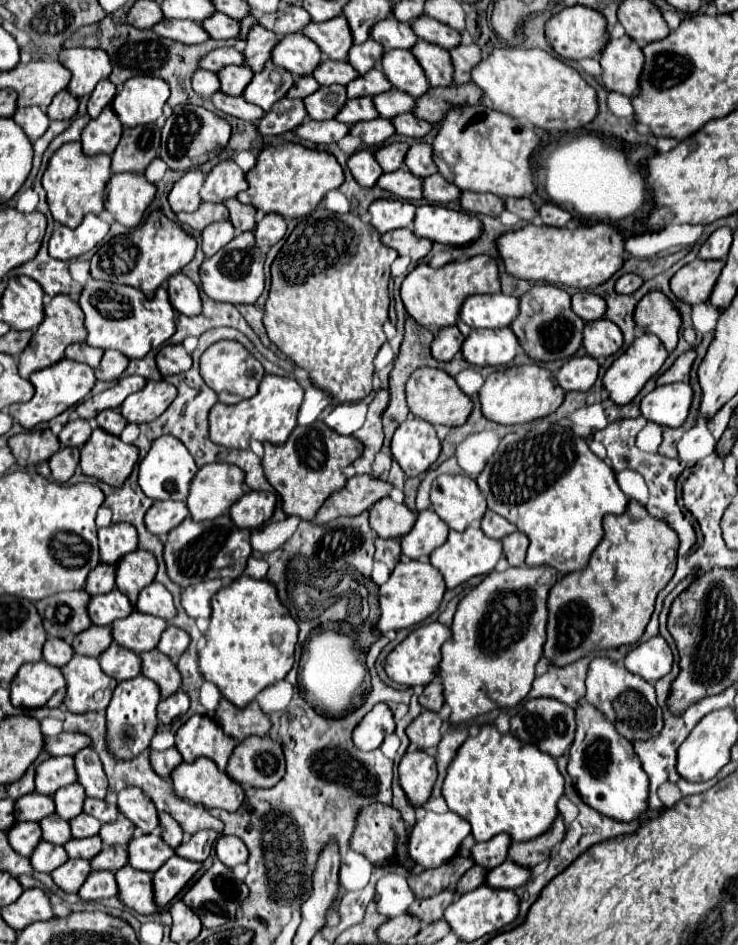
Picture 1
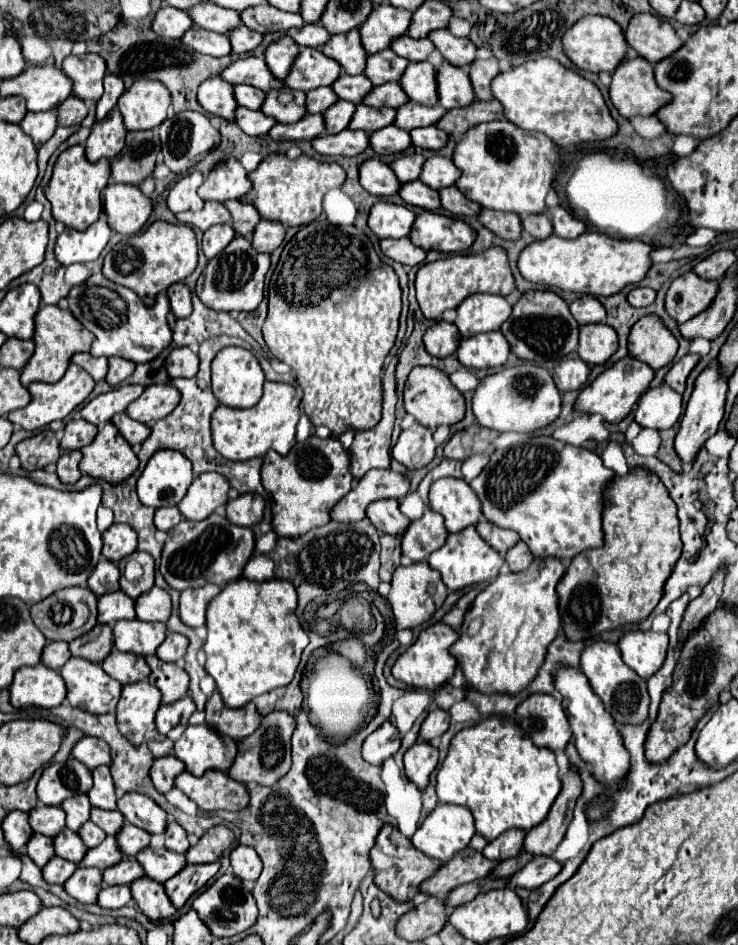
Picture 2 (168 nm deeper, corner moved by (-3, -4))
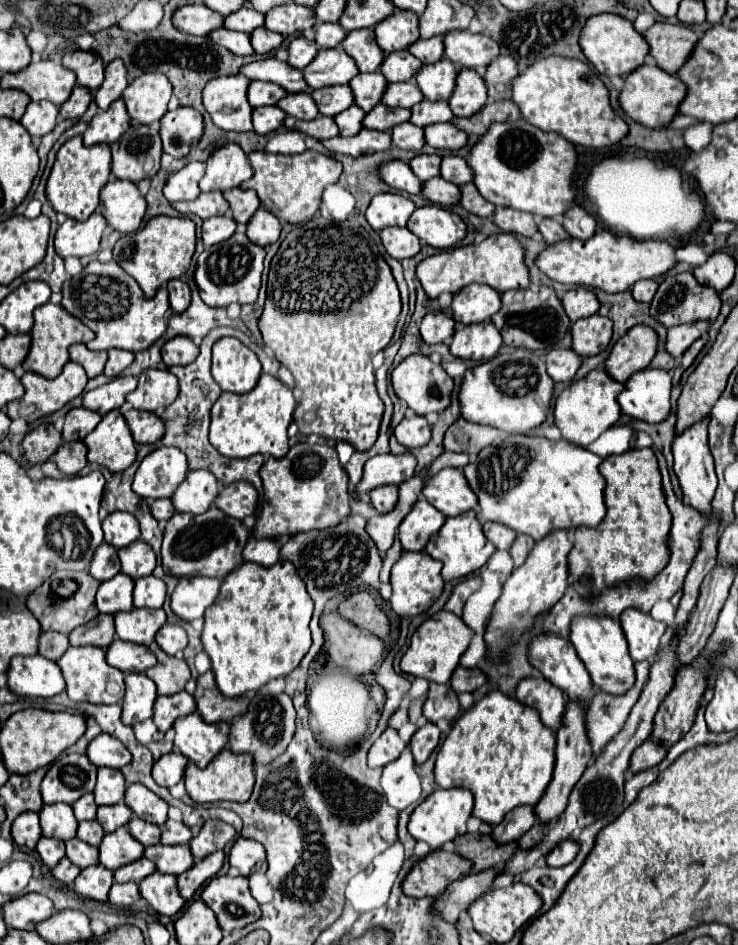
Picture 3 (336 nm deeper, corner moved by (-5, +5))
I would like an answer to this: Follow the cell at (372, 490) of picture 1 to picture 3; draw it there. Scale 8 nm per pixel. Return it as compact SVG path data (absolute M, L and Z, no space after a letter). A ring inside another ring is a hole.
M412 453L376 455L366 461L364 475L356 485L356 491L362 495L382 485L400 485L414 475L414 467L416 459Z

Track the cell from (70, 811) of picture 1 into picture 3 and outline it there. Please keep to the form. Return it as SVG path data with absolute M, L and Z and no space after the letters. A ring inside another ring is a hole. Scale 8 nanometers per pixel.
M88 793L88 795L82 795L74 805L74 815L78 821L84 821L84 819L94 819L96 817L96 803L94 803L94 795Z

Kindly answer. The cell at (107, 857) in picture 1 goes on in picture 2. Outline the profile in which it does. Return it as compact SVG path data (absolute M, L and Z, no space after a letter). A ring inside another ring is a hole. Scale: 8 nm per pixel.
M136 858L122 860L122 862L116 864L114 868L106 868L102 874L104 874L104 882L106 882L108 886L116 886L116 884L132 884L134 880L138 880L138 878L144 876L142 866L138 864Z

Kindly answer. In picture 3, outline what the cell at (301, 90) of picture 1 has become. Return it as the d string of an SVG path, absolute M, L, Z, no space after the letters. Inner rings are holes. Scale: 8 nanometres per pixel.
M336 85L336 87L322 87L320 91L312 93L320 113L324 115L338 115L340 111L348 109L354 103L352 91L348 85Z

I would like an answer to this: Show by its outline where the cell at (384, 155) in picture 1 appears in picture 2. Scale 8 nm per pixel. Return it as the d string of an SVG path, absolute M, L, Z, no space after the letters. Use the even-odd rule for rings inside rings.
M410 154L410 156L402 156L398 160L394 160L390 164L390 168L396 172L400 182L412 182L420 178L422 166L424 166L424 156L422 154Z

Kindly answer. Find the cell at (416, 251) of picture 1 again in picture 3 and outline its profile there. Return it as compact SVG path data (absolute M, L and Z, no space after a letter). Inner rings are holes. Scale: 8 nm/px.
M386 227L382 229L380 237L388 255L394 259L402 261L406 257L414 257L420 251L420 239L416 239L416 235L412 235L412 231L406 227Z

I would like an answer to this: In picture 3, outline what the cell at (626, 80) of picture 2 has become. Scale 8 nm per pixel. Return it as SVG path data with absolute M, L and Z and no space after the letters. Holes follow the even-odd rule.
M650 63L636 67L632 73L624 77L624 81L630 85L630 89L622 89L620 93L620 105L624 113L650 129L656 129L658 125L666 125L678 113L678 103L686 95L686 85L682 81L662 71L658 65L650 65Z

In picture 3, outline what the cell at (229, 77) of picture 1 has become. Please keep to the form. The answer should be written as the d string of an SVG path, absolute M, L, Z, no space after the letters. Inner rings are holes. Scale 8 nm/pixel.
M250 81L248 85L248 101L252 107L264 107L264 105L276 105L278 99L282 99L286 91L276 83L266 81Z

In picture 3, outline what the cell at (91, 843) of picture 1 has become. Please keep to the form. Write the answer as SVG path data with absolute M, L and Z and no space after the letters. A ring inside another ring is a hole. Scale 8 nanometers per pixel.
M120 827L120 829L104 835L98 851L100 851L98 861L104 867L114 871L116 867L122 867L126 863L132 863L134 859L140 859L144 853L144 845L136 843L136 839L132 839L128 835L126 827Z

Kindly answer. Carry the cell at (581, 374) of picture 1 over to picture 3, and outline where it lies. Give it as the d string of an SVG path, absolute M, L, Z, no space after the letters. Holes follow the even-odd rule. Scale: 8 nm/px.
M552 349L548 355L546 355L546 365L548 365L548 375L554 379L554 381L572 381L576 371L580 369L580 355L572 349Z

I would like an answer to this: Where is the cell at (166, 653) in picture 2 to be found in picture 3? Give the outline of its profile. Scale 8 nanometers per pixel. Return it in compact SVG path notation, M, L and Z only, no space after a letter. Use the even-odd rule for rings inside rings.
M166 623L158 633L156 633L156 643L168 653L176 655L186 647L186 631L180 625L170 625Z

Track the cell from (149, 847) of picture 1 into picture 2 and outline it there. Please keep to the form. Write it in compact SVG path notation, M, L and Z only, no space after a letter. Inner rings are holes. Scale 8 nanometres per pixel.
M146 848L146 850L138 852L136 860L142 864L146 876L160 882L160 884L164 884L166 880L176 876L186 866L184 854L170 852L166 848L160 848L160 850Z

